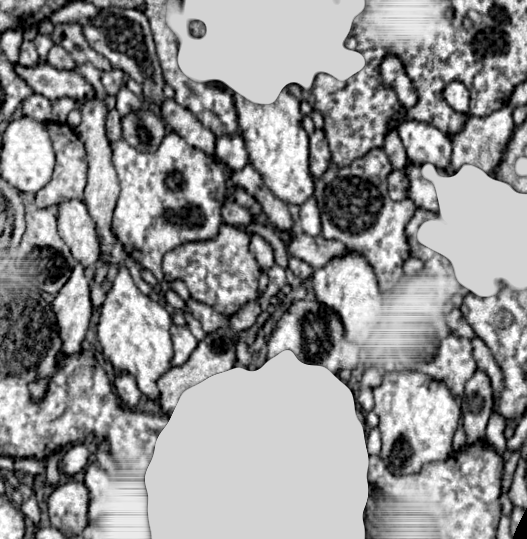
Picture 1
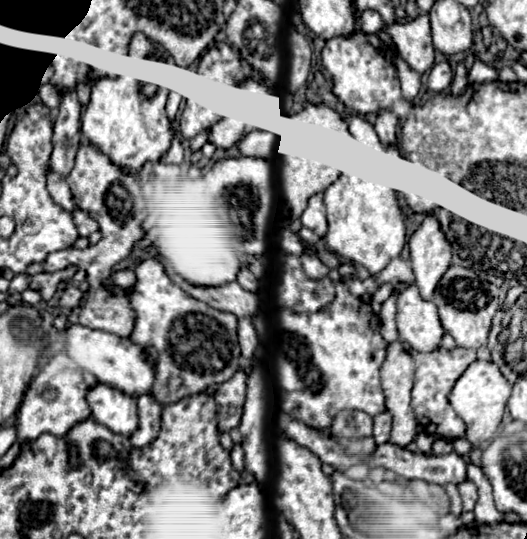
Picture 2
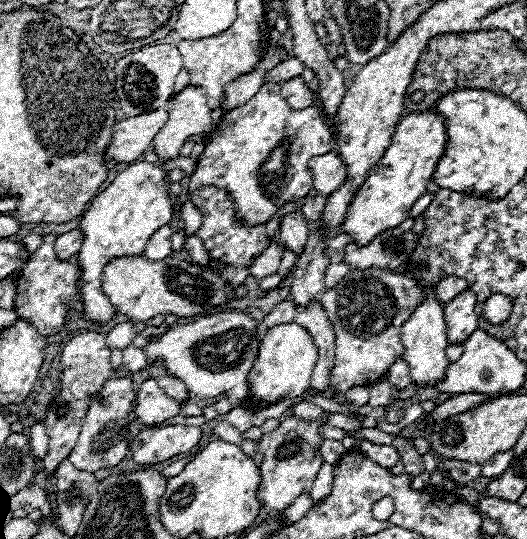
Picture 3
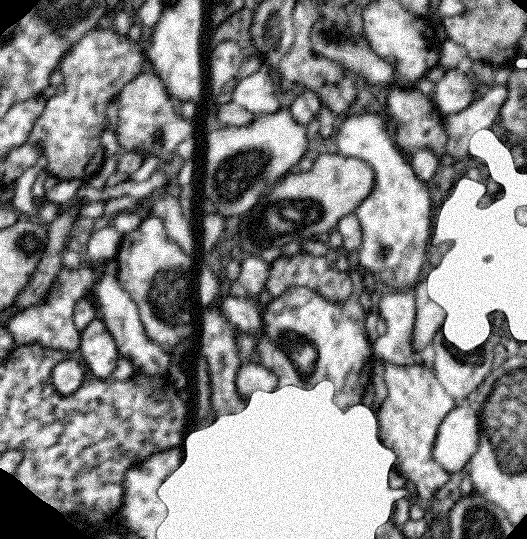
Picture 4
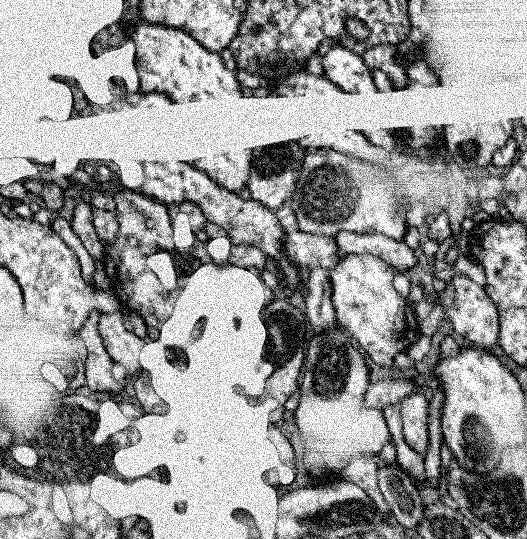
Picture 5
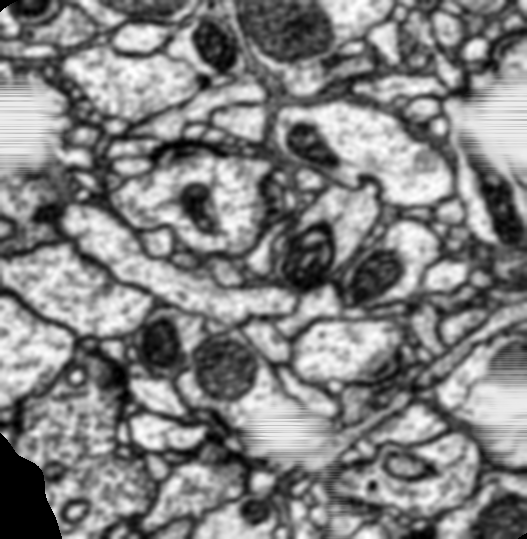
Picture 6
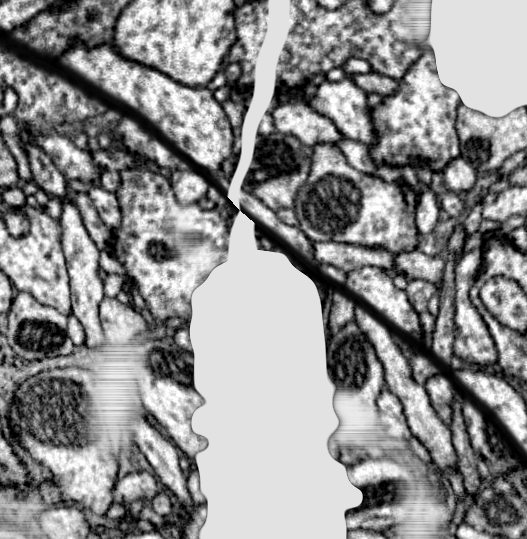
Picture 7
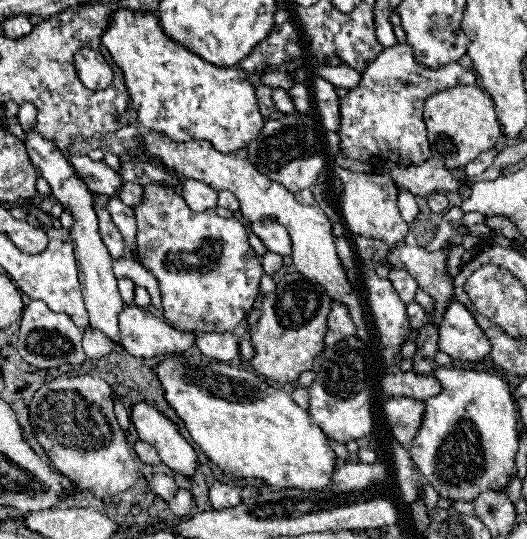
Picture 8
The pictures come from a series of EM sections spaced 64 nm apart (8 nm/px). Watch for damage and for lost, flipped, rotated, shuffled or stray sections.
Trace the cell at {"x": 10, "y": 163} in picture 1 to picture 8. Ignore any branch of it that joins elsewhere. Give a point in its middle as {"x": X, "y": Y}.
{"x": 5, "y": 306}

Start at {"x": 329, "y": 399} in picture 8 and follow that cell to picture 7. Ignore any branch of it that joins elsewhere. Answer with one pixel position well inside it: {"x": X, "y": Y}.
{"x": 354, "y": 377}

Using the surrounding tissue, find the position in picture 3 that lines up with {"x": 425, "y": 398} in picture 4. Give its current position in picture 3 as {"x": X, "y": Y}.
{"x": 200, "y": 64}

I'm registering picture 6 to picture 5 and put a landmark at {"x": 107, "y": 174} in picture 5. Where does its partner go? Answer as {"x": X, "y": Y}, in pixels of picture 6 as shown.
{"x": 83, "y": 196}

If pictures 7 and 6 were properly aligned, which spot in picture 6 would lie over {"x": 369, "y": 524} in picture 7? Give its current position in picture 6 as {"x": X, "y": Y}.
{"x": 521, "y": 190}

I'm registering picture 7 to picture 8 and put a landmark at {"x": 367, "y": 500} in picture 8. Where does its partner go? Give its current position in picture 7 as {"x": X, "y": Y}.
{"x": 381, "y": 500}

